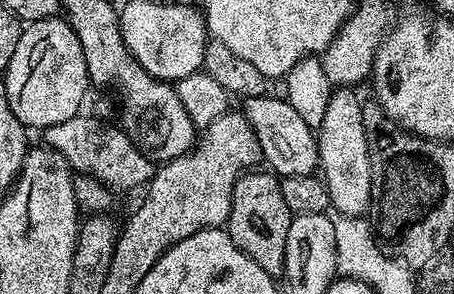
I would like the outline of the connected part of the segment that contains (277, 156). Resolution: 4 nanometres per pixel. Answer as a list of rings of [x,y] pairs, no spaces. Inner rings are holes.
[[[251,96],[244,104],[247,122],[251,122],[255,138],[259,138],[262,161],[278,177],[312,176],[318,171],[317,133],[307,126],[307,122],[303,122],[301,115],[289,105],[288,100]]]

